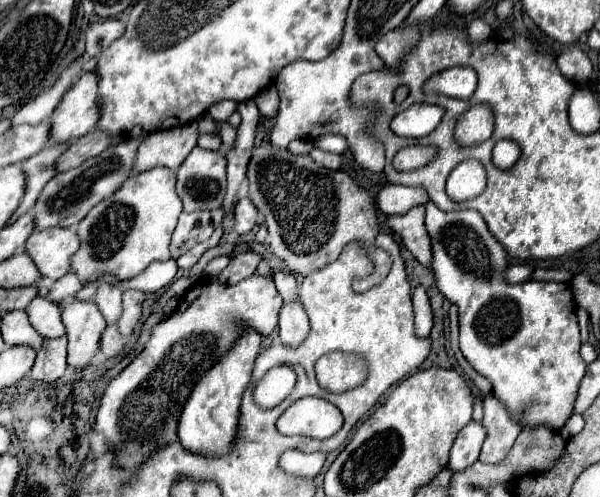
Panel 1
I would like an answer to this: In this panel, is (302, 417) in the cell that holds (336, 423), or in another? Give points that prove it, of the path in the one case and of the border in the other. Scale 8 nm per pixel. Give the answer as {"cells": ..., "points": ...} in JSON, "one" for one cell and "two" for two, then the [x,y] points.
{"cells":"one","points":[[319,414]]}

